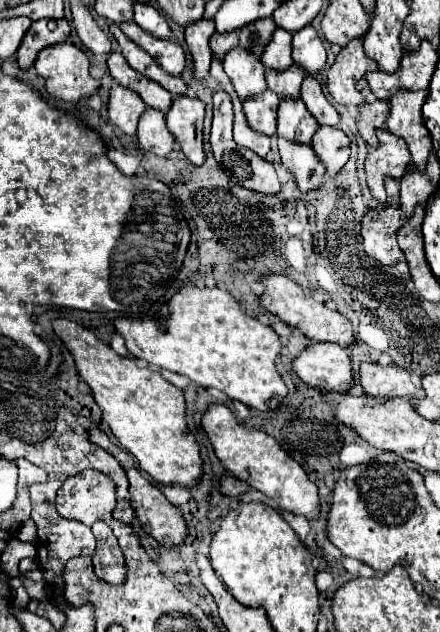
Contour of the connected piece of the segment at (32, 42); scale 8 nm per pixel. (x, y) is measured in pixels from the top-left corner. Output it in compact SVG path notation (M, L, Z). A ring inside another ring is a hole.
M60 18L58 22L56 20L32 22L32 26L28 28L28 32L26 32L26 36L24 36L24 40L16 52L18 66L22 70L30 68L40 50L44 50L46 46L52 46L52 44L66 42L68 34L70 34L70 26L64 18Z

